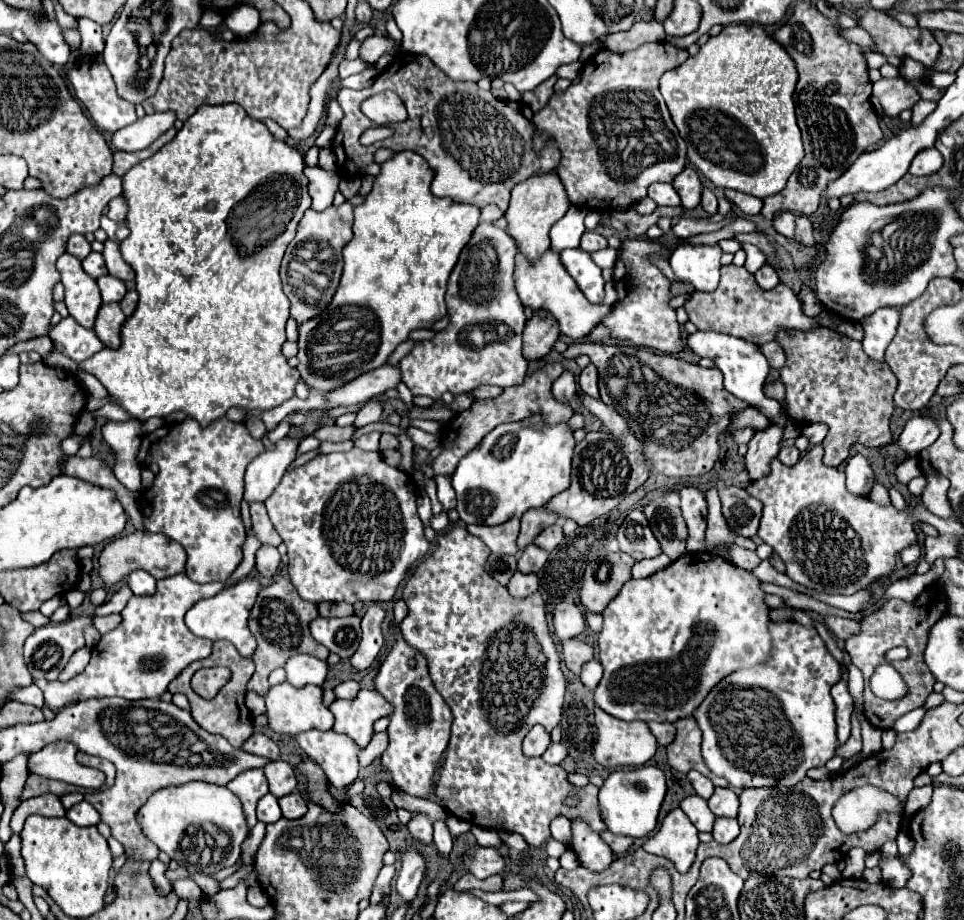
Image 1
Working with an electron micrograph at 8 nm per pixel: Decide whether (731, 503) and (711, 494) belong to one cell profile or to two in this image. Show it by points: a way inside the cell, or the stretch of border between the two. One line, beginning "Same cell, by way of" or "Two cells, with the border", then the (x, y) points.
Two cells, with the border (717, 488), (721, 499), (722, 511), (725, 520), (728, 521), (729, 528), (732, 528), (733, 532), (736, 532), (741, 536), (752, 538)

